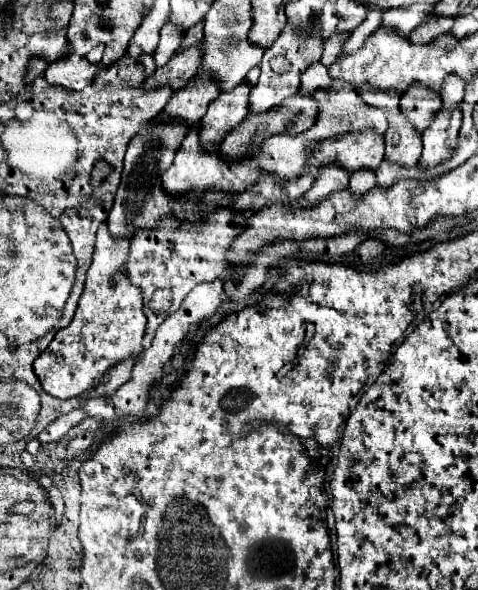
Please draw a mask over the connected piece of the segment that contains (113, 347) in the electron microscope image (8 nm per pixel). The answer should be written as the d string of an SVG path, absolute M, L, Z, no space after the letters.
M106 223L98 227L94 261L86 273L84 293L78 301L72 323L58 329L52 343L34 361L34 373L42 389L56 399L72 399L84 391L102 383L110 369L124 359L142 351L142 337L146 329L146 317L142 311L140 289L120 271L126 267L130 239L112 239Z

